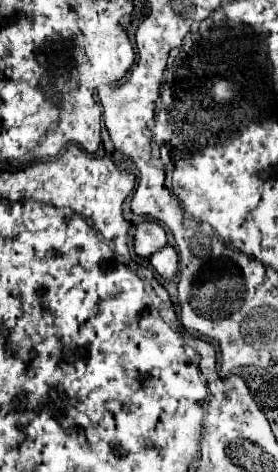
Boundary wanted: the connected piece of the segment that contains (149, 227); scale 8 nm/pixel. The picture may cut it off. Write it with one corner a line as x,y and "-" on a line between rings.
143,221
139,225
135,225
135,253
143,259
151,257
153,253
157,253
159,249
163,249
167,245
167,237
165,231
159,223
153,221

